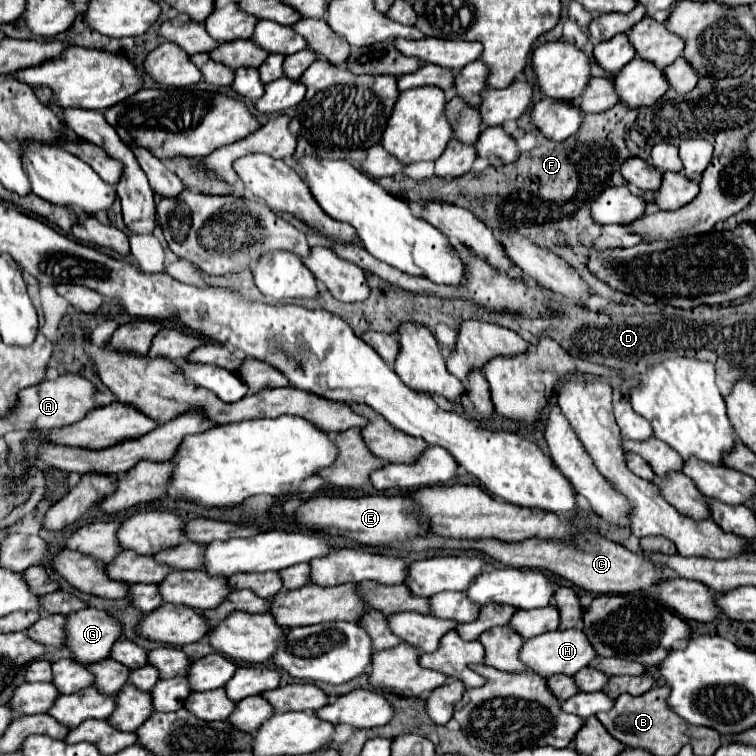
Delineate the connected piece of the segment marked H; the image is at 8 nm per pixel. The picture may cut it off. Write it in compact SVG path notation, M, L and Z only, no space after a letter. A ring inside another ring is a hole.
M569 628L569 630L557 630L557 632L547 632L541 636L535 636L531 640L527 640L523 644L523 650L519 654L523 658L523 662L527 662L527 666L541 674L541 676L551 676L557 672L565 672L565 674L577 674L581 668L589 666L589 662L593 658L597 658L595 648L591 646L589 638L585 636L585 632L581 628Z

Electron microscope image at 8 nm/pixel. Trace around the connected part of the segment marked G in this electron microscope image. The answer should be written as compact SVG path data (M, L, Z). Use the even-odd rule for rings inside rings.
M83 608L67 616L67 648L79 662L95 664L111 656L113 644L121 638L123 628L105 610Z

